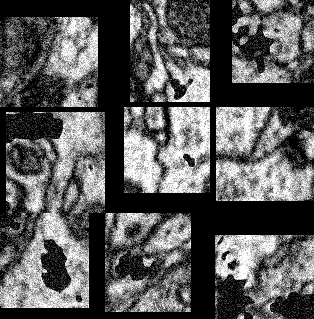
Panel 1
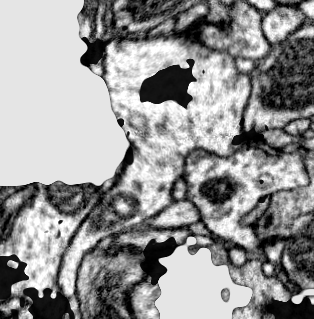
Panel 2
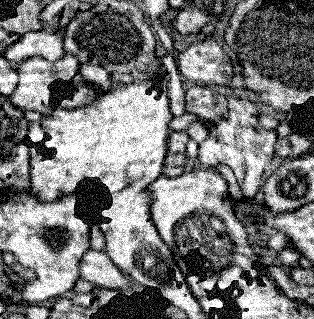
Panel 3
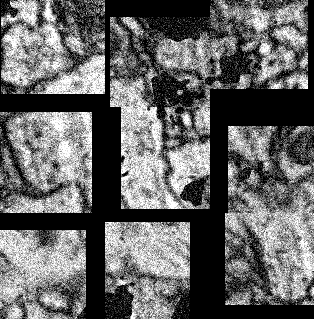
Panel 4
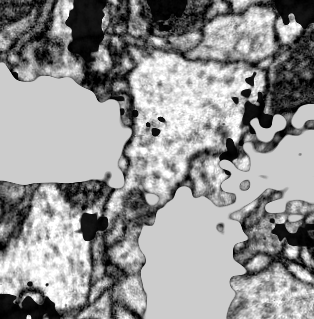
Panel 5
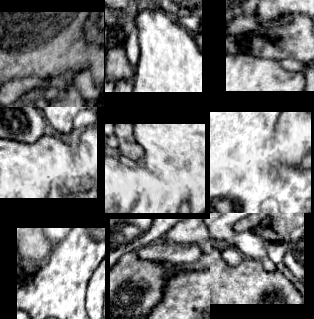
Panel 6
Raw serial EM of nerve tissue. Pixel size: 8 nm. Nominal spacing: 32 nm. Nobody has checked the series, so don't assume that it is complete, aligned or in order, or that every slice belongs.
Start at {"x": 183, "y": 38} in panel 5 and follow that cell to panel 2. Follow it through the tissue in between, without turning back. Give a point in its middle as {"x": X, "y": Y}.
{"x": 193, "y": 15}

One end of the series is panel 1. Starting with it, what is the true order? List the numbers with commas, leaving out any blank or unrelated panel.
1, 5, 4, 3, 2, 6

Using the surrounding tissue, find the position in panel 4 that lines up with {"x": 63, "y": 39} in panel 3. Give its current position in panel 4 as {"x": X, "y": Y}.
{"x": 42, "y": 7}

